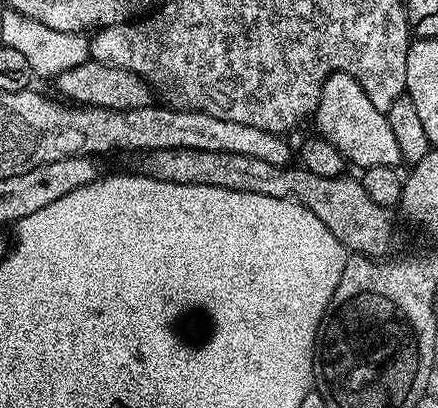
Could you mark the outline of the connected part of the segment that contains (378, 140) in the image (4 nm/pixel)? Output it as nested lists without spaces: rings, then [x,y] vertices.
[[[332,72],[325,80],[317,103],[316,120],[316,131],[337,147],[350,165],[358,164],[358,169],[364,170],[371,166],[397,168],[402,163],[399,142],[395,142],[388,115],[375,110],[363,86],[359,86],[359,82],[345,72]]]

